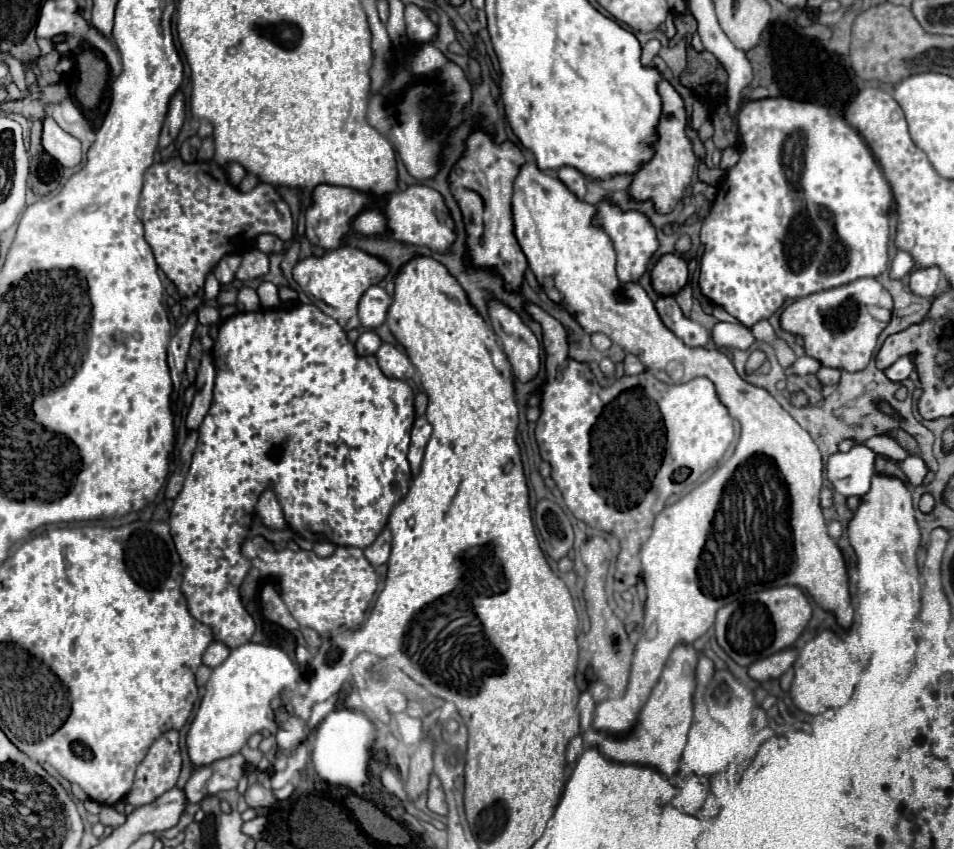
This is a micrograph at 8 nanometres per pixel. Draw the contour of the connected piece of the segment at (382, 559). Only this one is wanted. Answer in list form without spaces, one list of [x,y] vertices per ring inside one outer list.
[[[377,536],[377,540],[363,550],[365,558],[367,558],[373,566],[385,564],[385,562],[389,560],[389,552],[391,552],[391,536]]]

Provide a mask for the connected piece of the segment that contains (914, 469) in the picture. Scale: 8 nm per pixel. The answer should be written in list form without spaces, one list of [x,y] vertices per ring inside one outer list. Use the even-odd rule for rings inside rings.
[[[907,456],[899,462],[899,468],[910,482],[922,481],[928,473],[928,467],[919,456]]]

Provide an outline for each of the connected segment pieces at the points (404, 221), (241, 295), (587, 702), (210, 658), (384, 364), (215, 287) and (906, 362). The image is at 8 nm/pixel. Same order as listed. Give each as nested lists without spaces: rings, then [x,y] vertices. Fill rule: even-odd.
[[[409,186],[407,190],[399,190],[387,196],[387,206],[385,206],[385,214],[387,214],[387,224],[389,230],[393,232],[391,238],[397,242],[405,242],[405,244],[413,244],[413,246],[425,246],[431,248],[433,252],[449,252],[457,234],[455,234],[455,222],[449,214],[449,208],[445,206],[443,196],[429,188],[429,186]]]
[[[249,286],[239,288],[235,306],[237,306],[239,312],[253,312],[253,310],[259,310],[259,296],[257,296],[257,292],[255,292],[253,288],[249,288]]]
[[[585,690],[579,698],[579,718],[581,718],[581,732],[589,730],[593,724],[593,712],[595,712],[595,702],[591,694]]]
[[[211,642],[209,648],[205,650],[203,654],[203,664],[213,668],[213,666],[219,666],[225,658],[229,656],[229,648],[225,644],[219,644],[219,642]]]
[[[383,344],[377,354],[375,354],[381,372],[387,378],[399,378],[399,380],[407,380],[413,376],[415,366],[411,366],[411,360],[407,358],[405,352],[401,352],[399,348],[395,348],[393,344]]]
[[[209,274],[209,278],[207,278],[203,287],[202,299],[204,301],[213,300],[213,298],[217,298],[217,294],[219,294],[219,282],[215,280],[213,274]]]
[[[907,354],[907,356],[901,356],[893,366],[889,366],[889,368],[885,370],[885,374],[887,374],[891,380],[901,382],[901,380],[909,378],[911,370],[913,370],[913,354]]]

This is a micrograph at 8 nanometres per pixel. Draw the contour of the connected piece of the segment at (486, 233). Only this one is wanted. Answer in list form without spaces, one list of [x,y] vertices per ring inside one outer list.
[[[473,132],[467,138],[467,152],[449,174],[451,192],[461,206],[465,228],[469,234],[467,244],[471,264],[495,268],[505,278],[509,290],[519,290],[523,282],[523,272],[527,268],[525,254],[513,234],[513,214],[511,214],[513,182],[523,162],[525,158],[515,144],[511,142],[495,144],[491,134]]]

